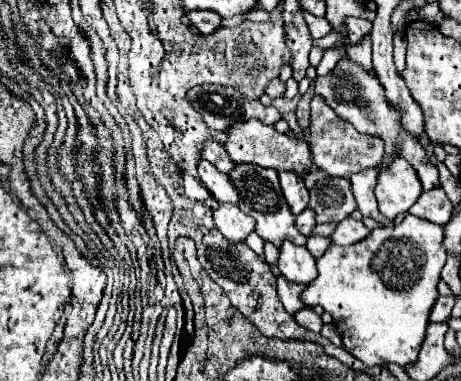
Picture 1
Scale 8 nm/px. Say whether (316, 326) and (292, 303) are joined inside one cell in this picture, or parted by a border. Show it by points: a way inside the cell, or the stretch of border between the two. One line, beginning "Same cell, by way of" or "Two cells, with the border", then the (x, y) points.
Two cells, with the border (294, 315), (296, 314), (296, 312), (302, 311), (304, 308), (307, 307)

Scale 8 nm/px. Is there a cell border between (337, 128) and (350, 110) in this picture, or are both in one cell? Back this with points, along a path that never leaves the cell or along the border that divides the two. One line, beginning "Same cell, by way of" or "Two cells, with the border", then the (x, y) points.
Two cells, with the border (315, 95), (322, 96), (325, 103), (340, 118), (352, 124), (360, 134), (379, 138), (383, 142), (384, 157), (379, 167)

